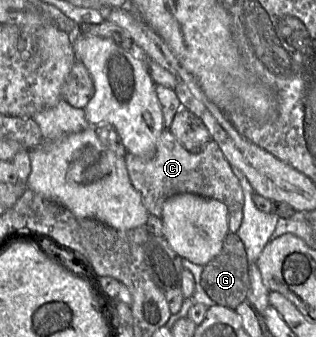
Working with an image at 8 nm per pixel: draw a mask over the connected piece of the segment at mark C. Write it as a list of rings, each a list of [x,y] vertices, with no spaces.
[[[164,129],[152,158],[141,158],[129,152],[124,157],[130,181],[141,194],[142,202],[151,215],[161,218],[166,200],[177,194],[192,193],[224,203],[228,209],[229,232],[239,230],[243,220],[243,191],[230,162],[215,141],[211,140],[199,153],[190,153],[169,129]]]

